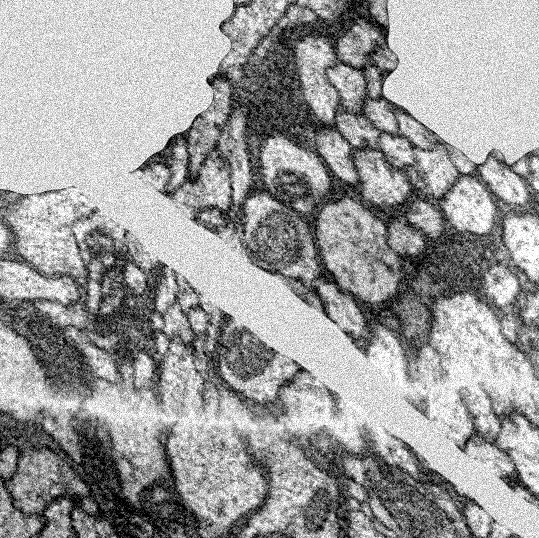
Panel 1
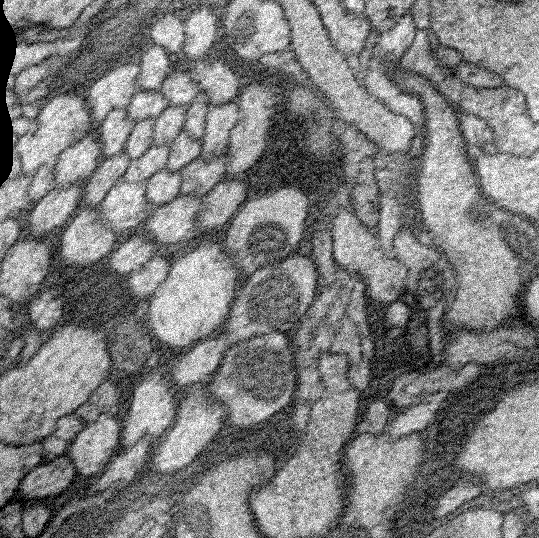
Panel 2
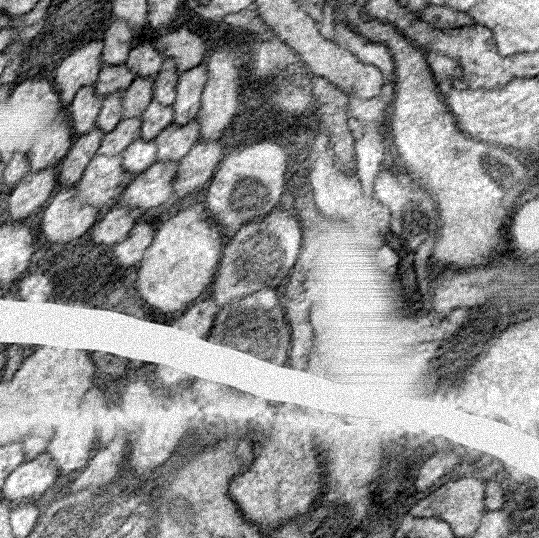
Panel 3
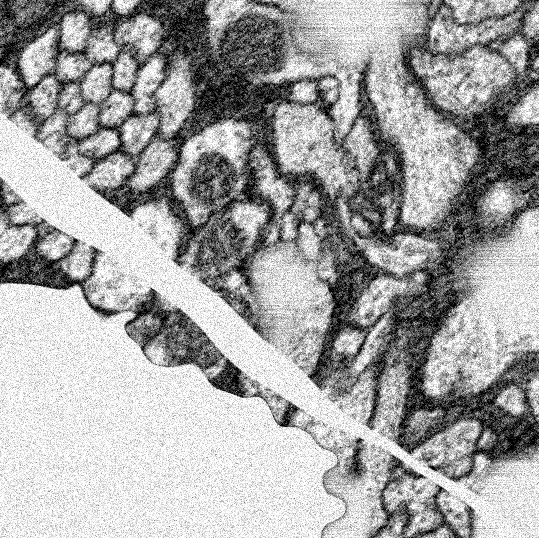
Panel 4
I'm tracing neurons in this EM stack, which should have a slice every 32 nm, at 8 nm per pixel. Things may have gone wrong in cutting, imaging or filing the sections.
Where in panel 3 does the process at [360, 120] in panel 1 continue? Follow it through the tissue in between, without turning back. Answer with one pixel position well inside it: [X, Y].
[174, 142]

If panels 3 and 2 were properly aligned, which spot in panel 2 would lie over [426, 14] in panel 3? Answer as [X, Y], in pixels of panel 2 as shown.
[462, 71]

